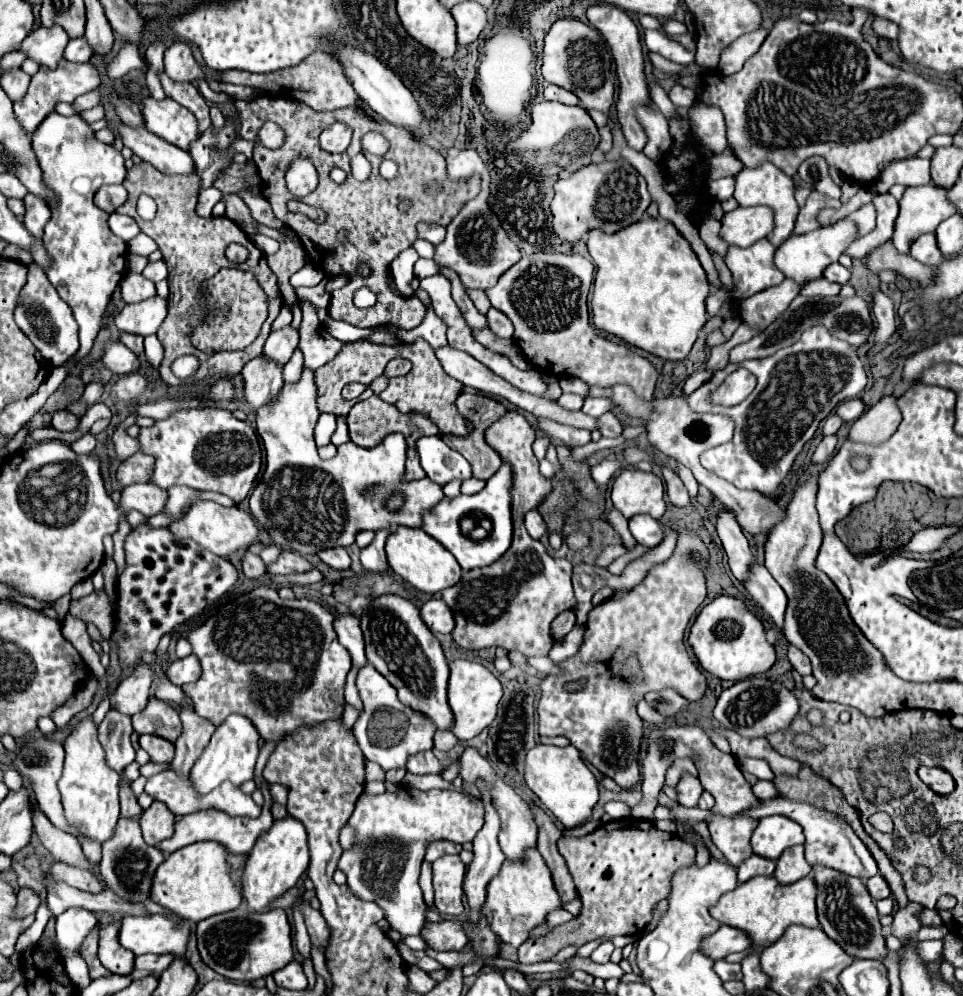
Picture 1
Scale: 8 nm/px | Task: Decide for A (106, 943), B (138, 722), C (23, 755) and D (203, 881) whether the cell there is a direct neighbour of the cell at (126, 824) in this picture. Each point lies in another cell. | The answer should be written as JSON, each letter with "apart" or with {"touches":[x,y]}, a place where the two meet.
{"A":"apart","B":"apart","C":{"touches":[100,852]},"D":{"touches":[153,876]}}

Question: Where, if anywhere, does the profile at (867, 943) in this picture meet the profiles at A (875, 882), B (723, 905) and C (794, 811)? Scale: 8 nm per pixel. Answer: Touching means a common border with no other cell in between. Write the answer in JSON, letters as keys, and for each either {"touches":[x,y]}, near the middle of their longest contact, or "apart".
{"A":{"touches":[868,892]},"B":{"touches":[815,900]},"C":{"touches":[839,871]}}

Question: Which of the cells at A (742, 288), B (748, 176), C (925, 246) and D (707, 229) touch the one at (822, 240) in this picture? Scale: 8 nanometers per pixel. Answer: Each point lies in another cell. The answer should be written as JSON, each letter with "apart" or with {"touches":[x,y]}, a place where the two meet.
{"A":{"touches":[775,264]},"B":{"touches":[783,240]},"C":"apart","D":"apart"}

